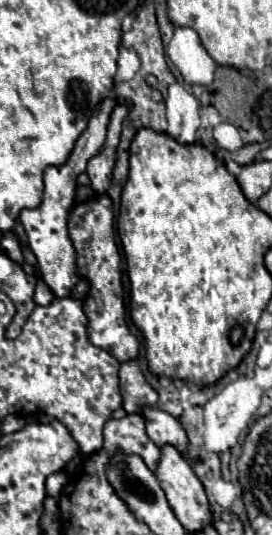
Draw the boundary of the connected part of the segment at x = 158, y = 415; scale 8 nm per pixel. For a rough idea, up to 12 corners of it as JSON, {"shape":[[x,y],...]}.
{"shape":[[142,409],[148,437],[174,445],[182,455],[188,439],[166,411]]}

